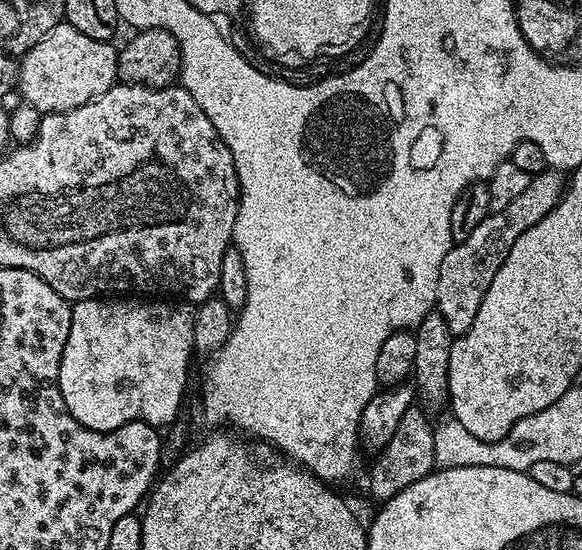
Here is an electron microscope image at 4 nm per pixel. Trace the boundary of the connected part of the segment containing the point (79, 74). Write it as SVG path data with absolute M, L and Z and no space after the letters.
M65 23L52 27L36 47L21 54L18 65L17 92L22 92L21 100L27 105L36 107L39 113L66 113L69 109L80 107L108 91L118 81L118 49L111 42L91 39L76 27Z

